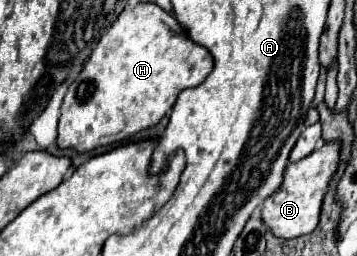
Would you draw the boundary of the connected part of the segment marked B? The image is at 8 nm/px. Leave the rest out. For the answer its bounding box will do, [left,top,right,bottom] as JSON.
[261,141,341,239]

